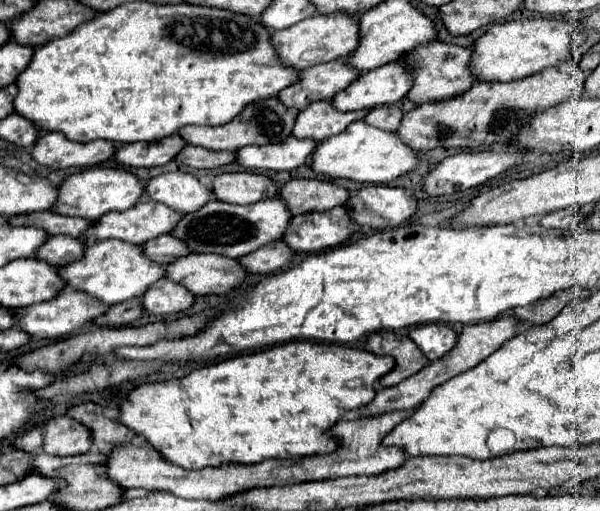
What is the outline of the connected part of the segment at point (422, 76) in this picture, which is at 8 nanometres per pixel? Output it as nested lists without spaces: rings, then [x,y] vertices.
[[[429,41],[427,45],[417,45],[415,49],[403,53],[397,61],[403,63],[405,69],[413,75],[413,85],[407,91],[407,99],[415,105],[423,105],[465,93],[475,81],[475,77],[467,69],[469,57],[471,57],[471,49],[443,41]]]

